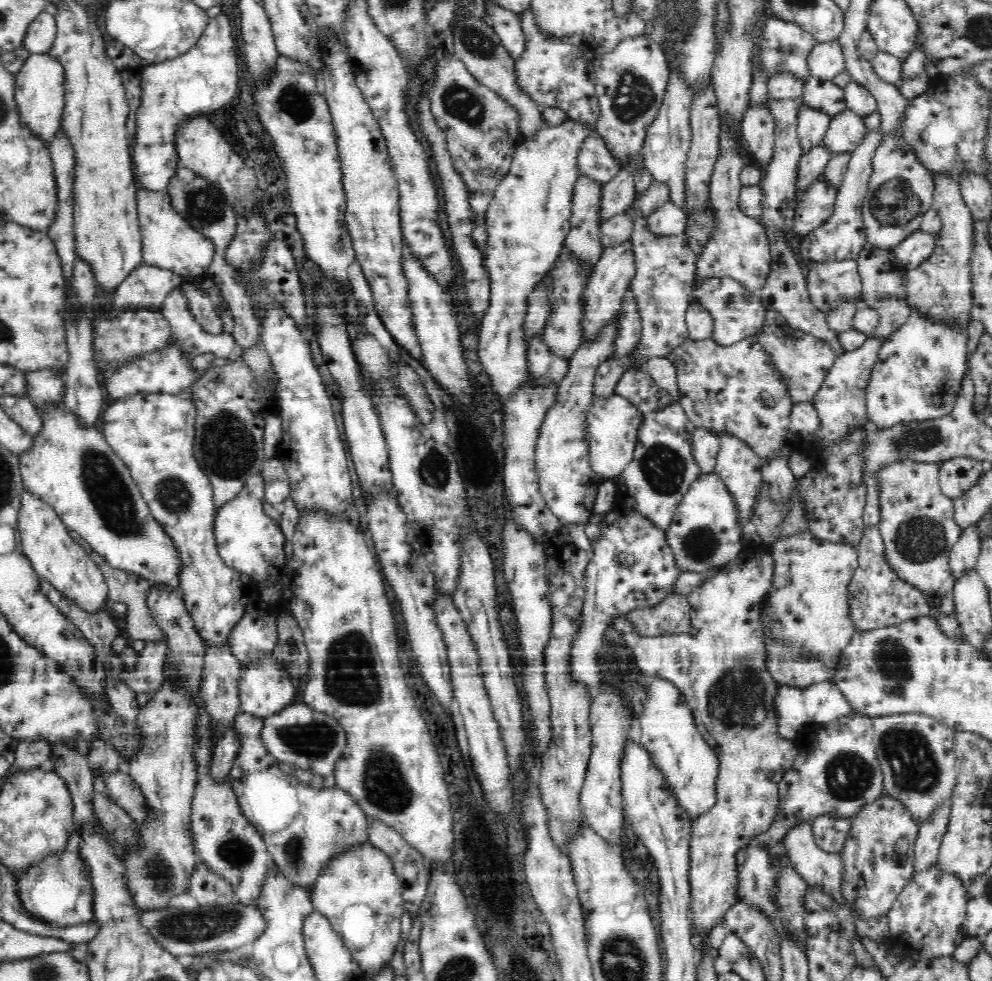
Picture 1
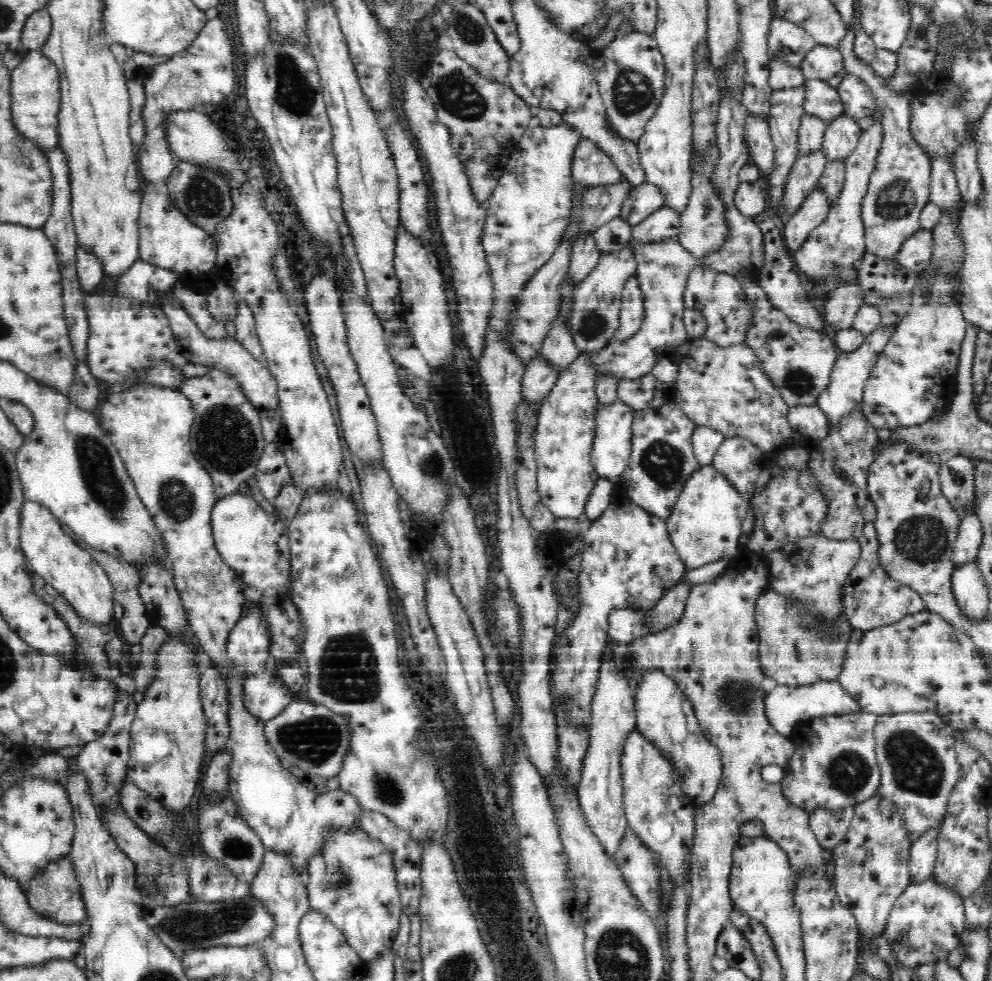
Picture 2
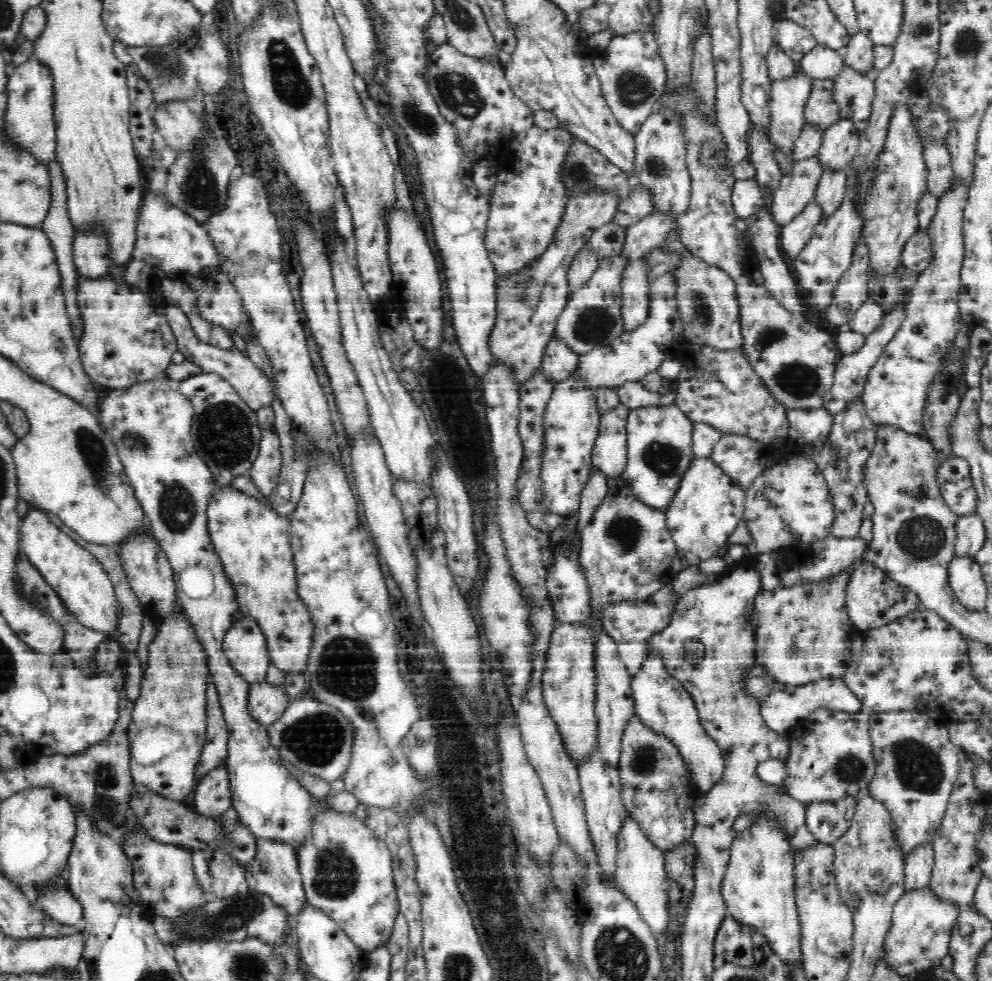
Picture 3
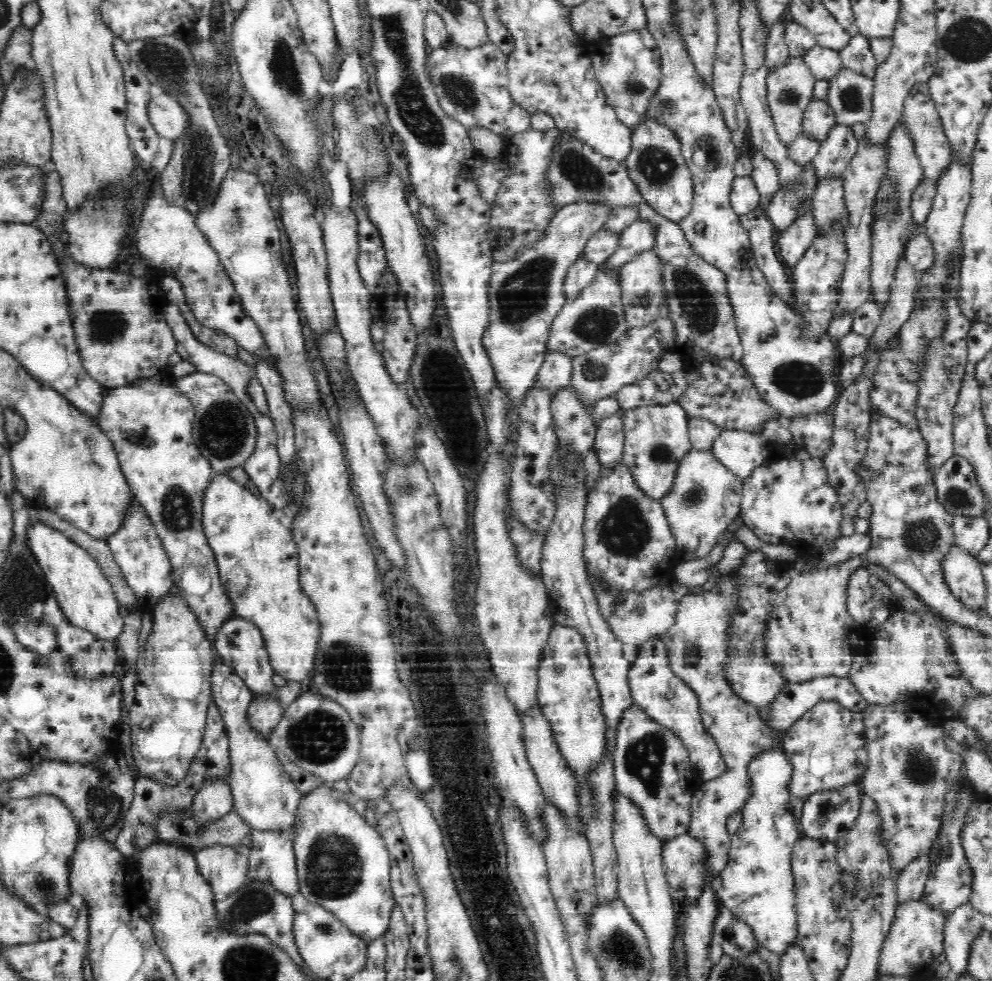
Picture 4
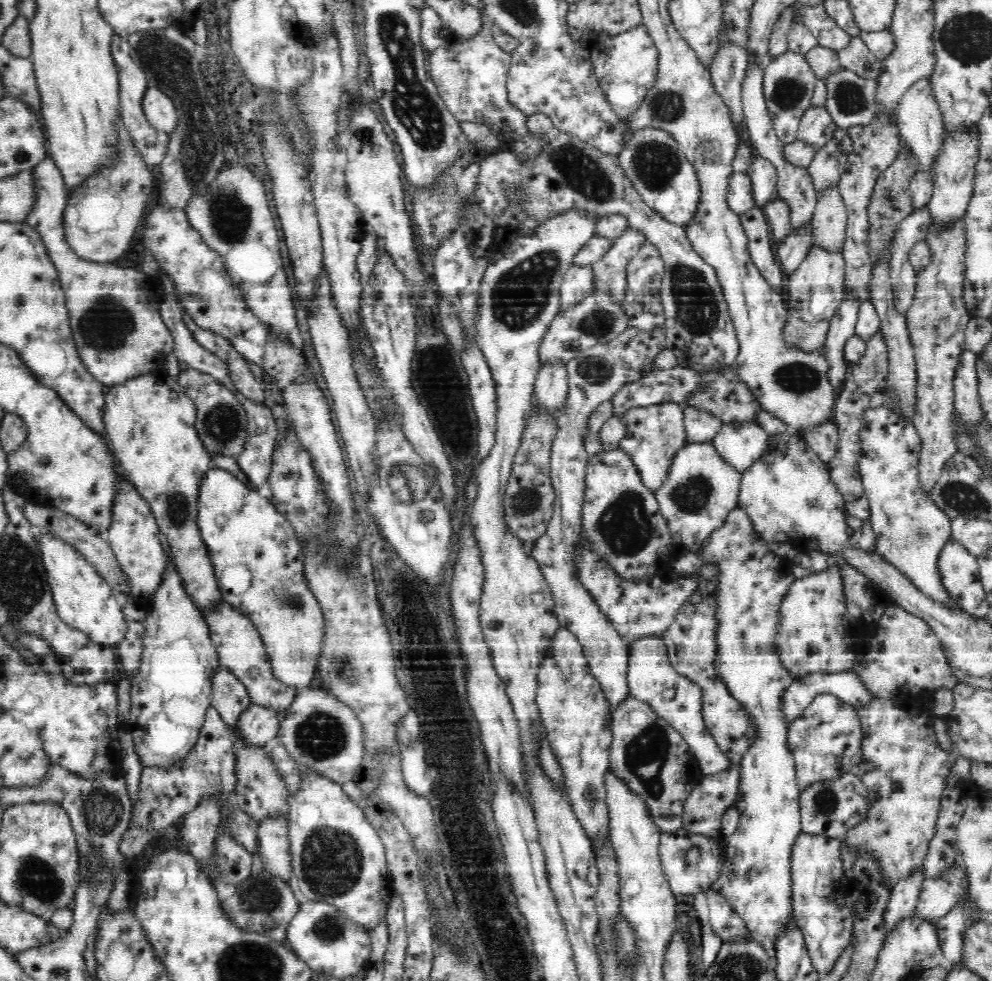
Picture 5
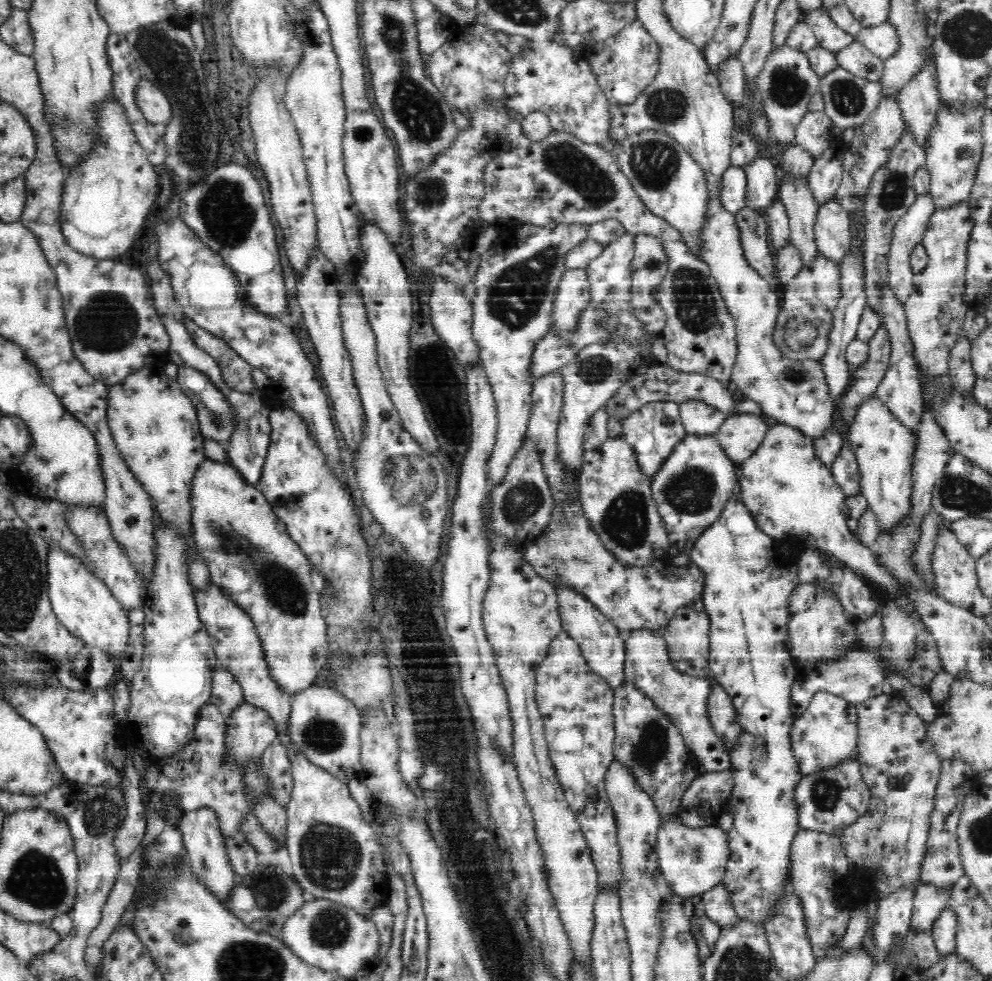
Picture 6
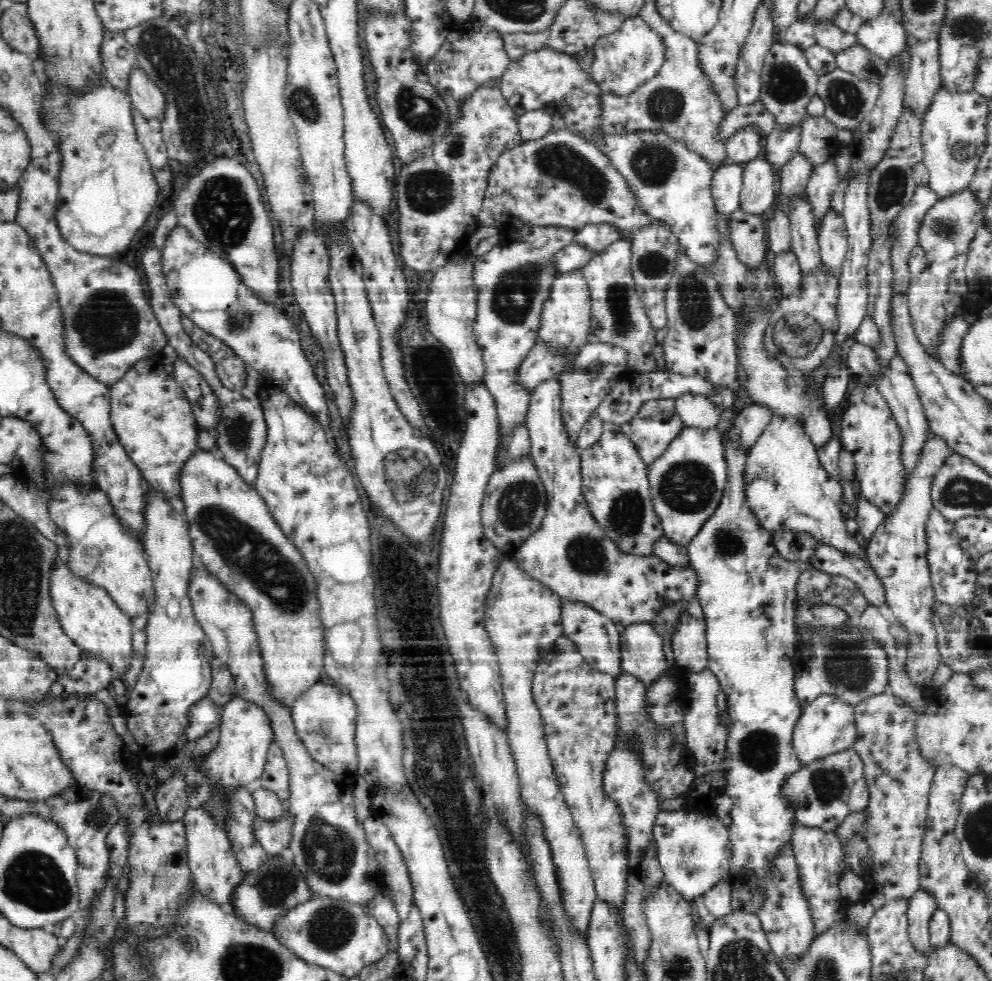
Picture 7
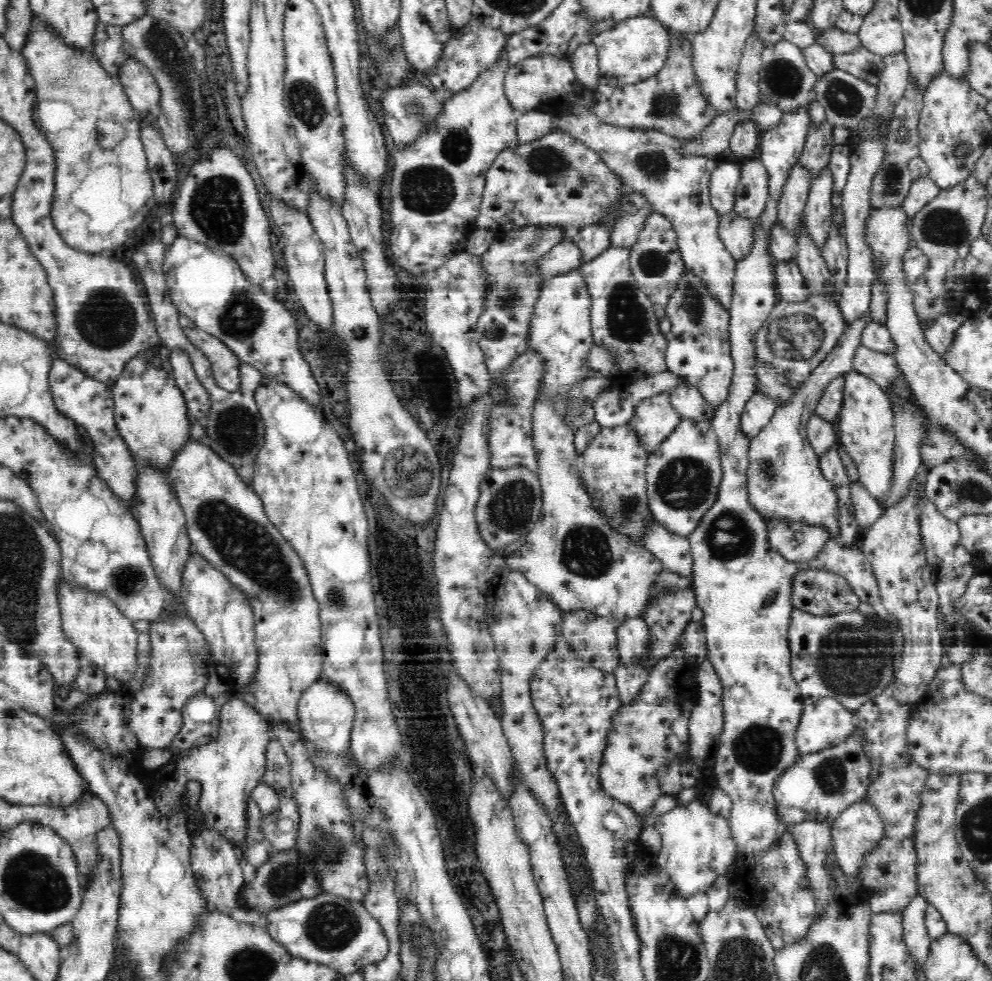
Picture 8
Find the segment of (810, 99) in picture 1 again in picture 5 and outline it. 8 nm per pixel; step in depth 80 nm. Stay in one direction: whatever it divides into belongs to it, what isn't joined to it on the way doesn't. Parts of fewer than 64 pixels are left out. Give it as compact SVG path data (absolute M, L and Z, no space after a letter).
M825 104L810 105L802 115L800 124L798 139L807 140L810 144L815 144L818 149L834 136L835 129L839 127L833 121Z

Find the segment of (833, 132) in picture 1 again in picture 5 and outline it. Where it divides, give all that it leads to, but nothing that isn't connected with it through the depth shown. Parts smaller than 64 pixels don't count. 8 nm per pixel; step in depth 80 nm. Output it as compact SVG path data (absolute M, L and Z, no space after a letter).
M838 127L834 131L834 136L817 150L815 157L806 166L817 190L839 182L846 171L847 158L853 151L853 144L848 129Z

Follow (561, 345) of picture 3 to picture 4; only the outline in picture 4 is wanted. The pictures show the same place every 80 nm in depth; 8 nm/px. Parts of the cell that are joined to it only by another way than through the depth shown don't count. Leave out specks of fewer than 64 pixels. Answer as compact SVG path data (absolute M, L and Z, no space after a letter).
M547 348L545 361L537 375L540 386L552 394L566 387L572 380L574 370L574 356L570 356L561 350L549 350Z

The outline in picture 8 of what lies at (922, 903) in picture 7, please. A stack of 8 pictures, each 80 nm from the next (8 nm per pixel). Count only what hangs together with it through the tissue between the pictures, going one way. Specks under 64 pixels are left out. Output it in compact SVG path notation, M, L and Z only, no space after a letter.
M918 894L904 909L904 940L909 953L918 959L920 965L927 959L932 942L926 927L926 916L930 906L930 901Z

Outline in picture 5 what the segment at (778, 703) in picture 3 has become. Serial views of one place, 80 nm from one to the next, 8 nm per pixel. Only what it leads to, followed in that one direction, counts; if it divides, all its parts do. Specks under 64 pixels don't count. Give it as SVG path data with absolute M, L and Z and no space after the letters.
M854 671L836 674L811 674L788 686L778 704L784 723L794 722L820 695L832 695L855 709L864 708L870 695L858 682Z

